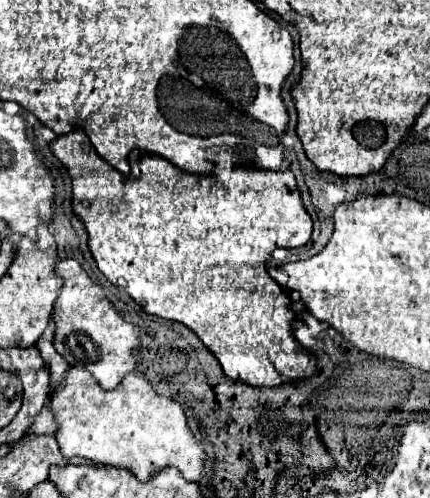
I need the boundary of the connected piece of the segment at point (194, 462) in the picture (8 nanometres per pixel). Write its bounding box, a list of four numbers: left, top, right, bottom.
[50,366,204,482]

